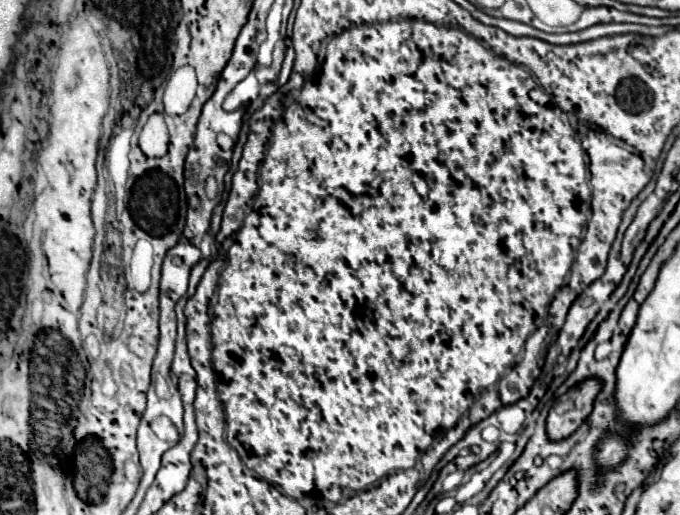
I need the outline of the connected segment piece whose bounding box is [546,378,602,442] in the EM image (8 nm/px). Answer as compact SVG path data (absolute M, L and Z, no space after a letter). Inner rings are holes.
M586 378L554 402L546 422L550 440L558 442L562 438L568 438L592 412L592 402L596 400L600 390L602 382L598 378Z

